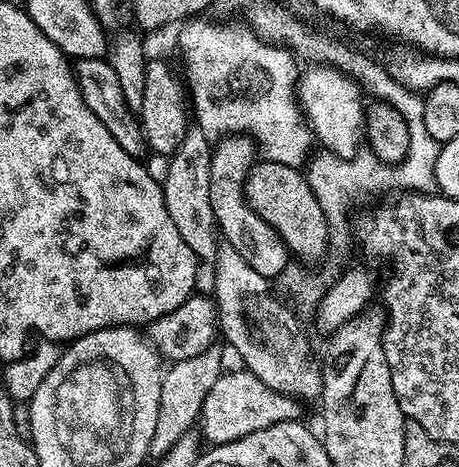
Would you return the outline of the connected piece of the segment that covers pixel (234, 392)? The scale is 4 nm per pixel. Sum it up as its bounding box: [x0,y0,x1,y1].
[198,369,301,444]

